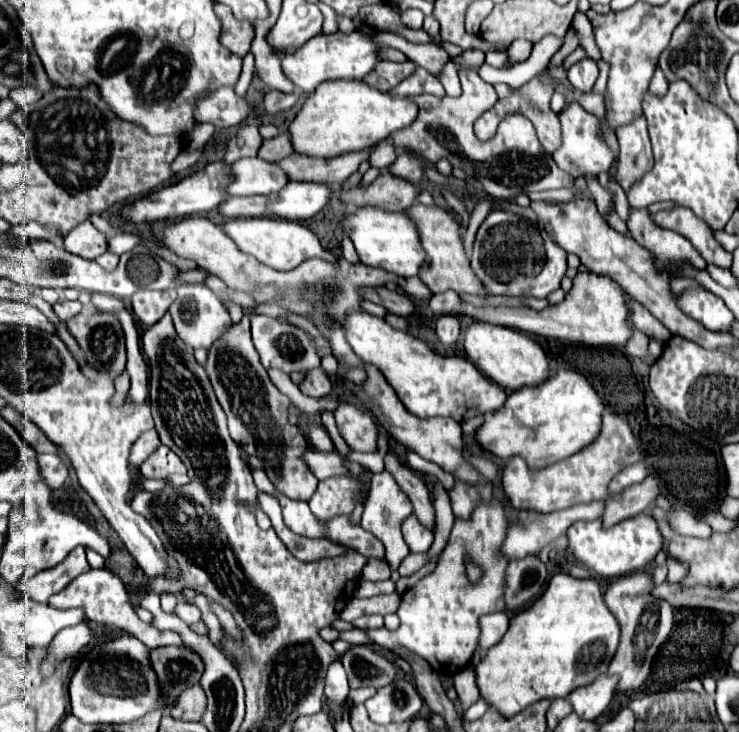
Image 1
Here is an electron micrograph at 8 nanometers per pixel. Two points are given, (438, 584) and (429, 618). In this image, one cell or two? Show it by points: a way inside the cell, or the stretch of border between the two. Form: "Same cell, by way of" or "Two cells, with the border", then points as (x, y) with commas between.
Same cell, by way of (430, 618)

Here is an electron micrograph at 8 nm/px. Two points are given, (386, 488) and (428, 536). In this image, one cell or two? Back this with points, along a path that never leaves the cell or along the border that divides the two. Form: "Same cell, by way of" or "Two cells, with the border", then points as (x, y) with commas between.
Two cells, with the border (411, 552), (402, 535), (401, 524), (413, 512)

